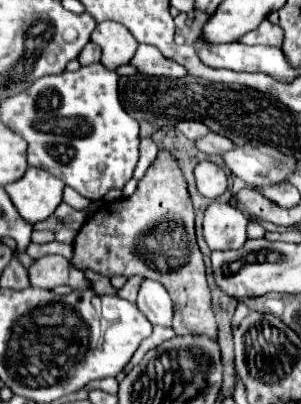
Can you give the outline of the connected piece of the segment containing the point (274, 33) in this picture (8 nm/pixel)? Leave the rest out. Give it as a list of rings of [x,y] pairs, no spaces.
[[[264,19],[260,23],[260,27],[256,27],[254,31],[246,33],[242,39],[242,43],[248,43],[248,45],[258,45],[258,43],[264,43],[264,45],[282,45],[284,43],[284,31],[282,27],[270,23],[268,19]]]

